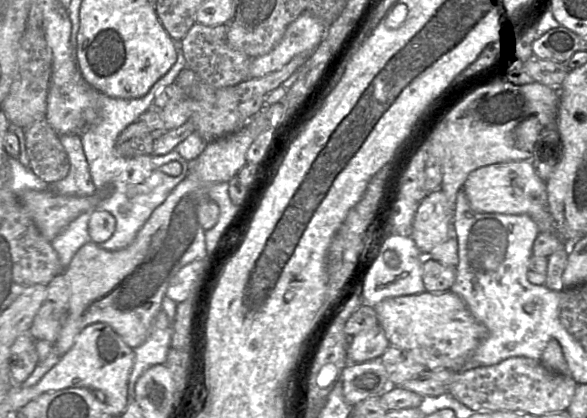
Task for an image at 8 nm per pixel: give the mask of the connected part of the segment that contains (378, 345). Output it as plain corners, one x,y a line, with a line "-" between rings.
381,325
350,338
347,348
349,363
363,363
380,358
390,345

